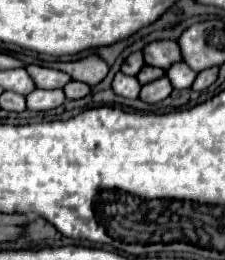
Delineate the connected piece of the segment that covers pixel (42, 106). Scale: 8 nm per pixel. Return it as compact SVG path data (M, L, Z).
M37 88L31 94L27 94L25 98L27 98L29 110L49 110L49 108L63 104L65 94L63 94L63 90L39 90Z

